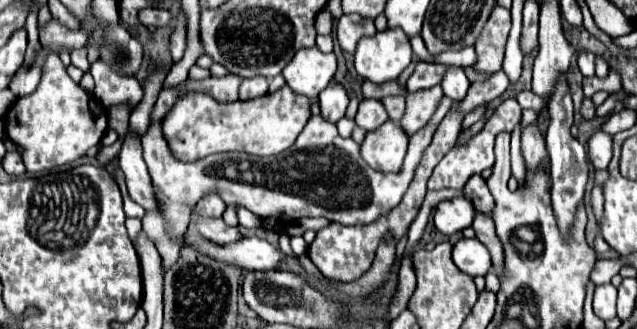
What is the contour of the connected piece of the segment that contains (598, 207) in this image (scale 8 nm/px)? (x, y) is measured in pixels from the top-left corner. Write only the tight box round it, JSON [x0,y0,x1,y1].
[590,185,604,223]

